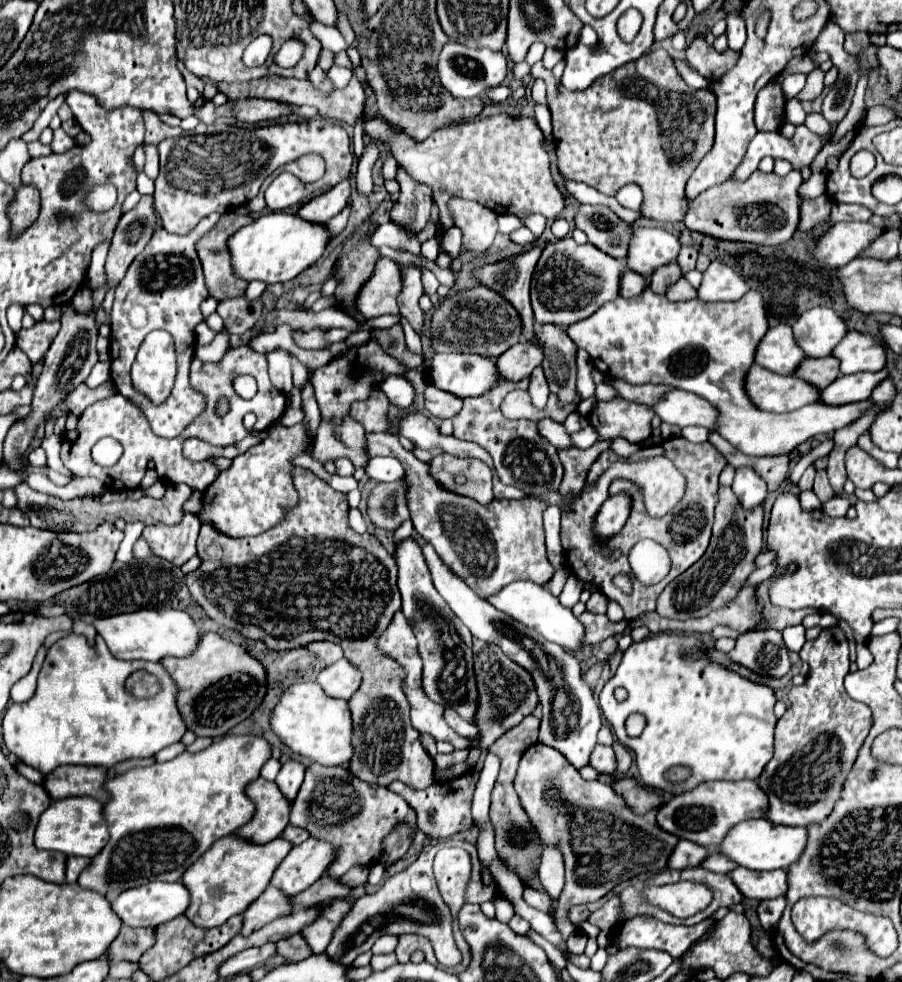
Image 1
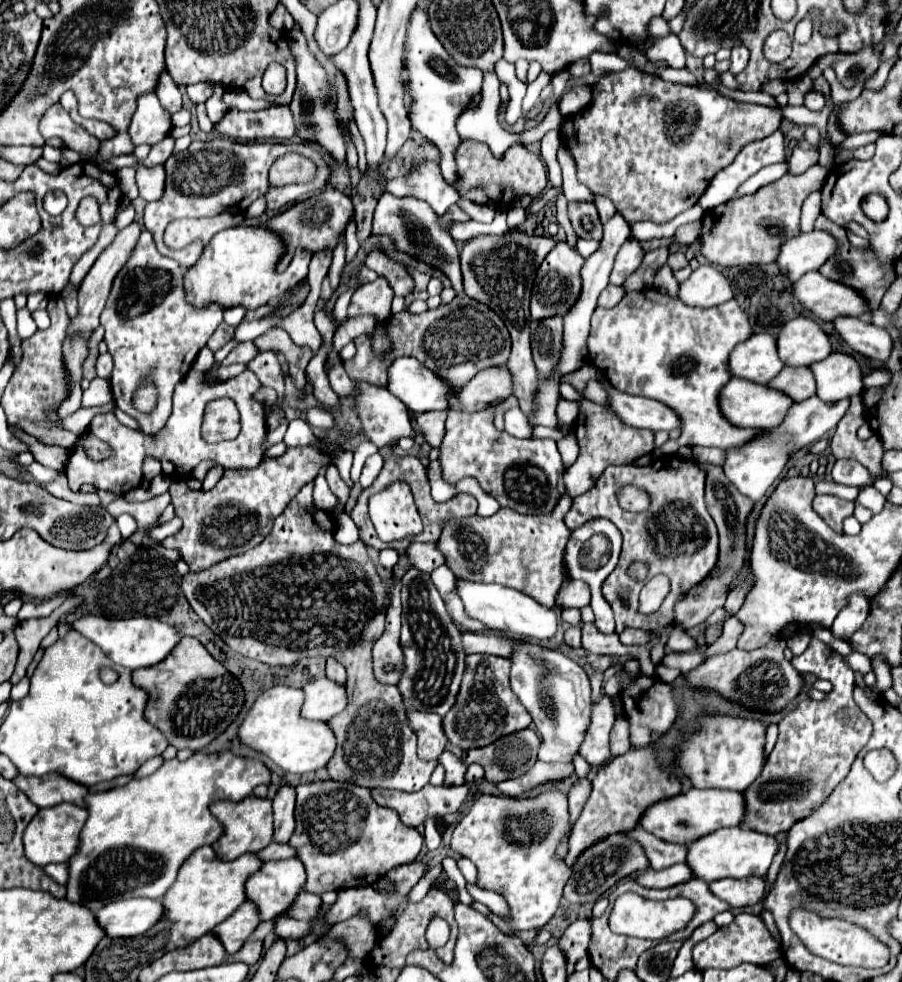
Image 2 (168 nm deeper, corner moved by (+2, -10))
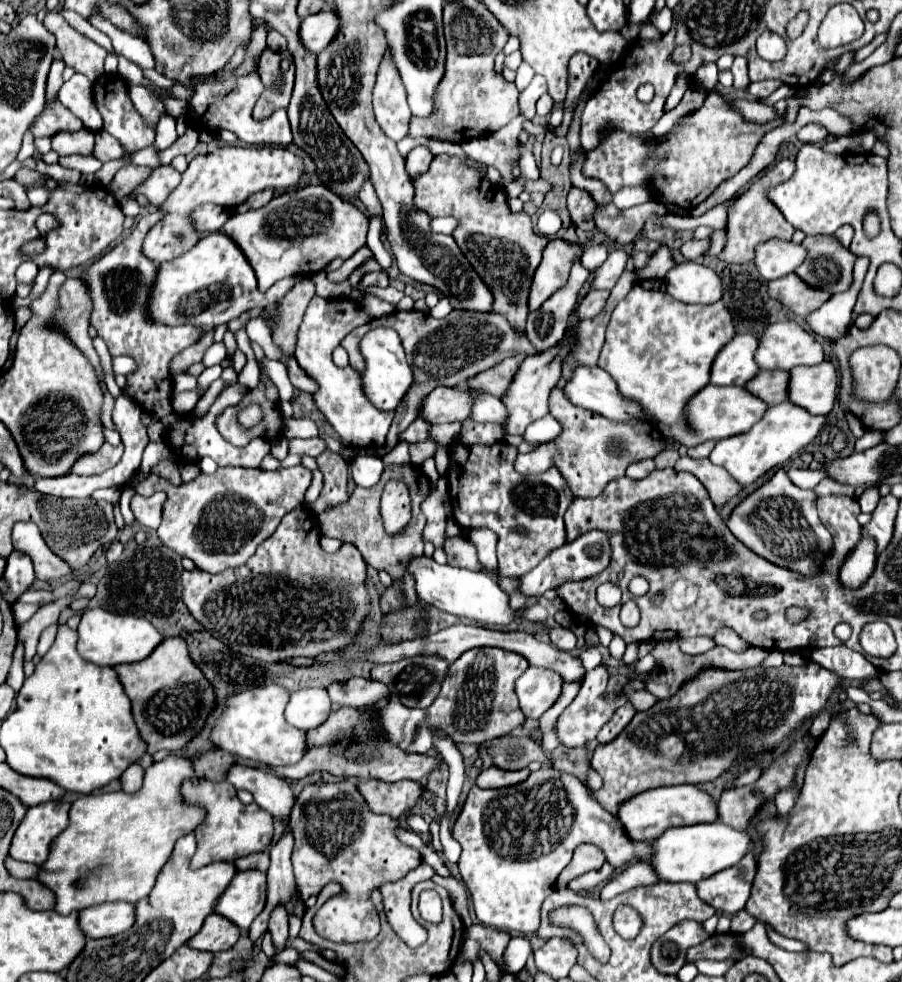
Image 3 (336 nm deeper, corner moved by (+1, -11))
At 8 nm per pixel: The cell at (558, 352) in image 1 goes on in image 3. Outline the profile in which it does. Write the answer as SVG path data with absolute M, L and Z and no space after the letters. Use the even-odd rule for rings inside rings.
M575 258L567 284L557 294L553 294L553 298L549 298L539 310L529 312L527 338L535 354L541 354L543 350L555 346L563 338L569 312L575 306L577 292L587 276L589 270L581 266L581 258Z

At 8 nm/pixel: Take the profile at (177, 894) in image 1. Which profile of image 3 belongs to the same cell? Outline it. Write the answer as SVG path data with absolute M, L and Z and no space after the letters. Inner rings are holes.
M105 902L103 906L91 906L91 910L79 912L79 926L87 938L107 938L127 932L135 924L135 904L131 902Z

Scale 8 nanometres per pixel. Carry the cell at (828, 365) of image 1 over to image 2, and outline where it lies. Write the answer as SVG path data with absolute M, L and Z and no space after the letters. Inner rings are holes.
M784 367L782 373L778 373L778 377L774 377L774 381L768 381L768 387L780 389L792 401L804 401L804 399L812 397L816 391L814 375L810 373L810 369L790 369L790 367Z

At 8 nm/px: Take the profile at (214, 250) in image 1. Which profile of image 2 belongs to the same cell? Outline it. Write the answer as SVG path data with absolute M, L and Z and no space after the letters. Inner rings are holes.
M222 213L222 215L210 217L210 219L180 219L180 221L172 221L164 231L164 243L170 249L182 249L192 241L202 239L204 245L206 245L212 239L214 233L218 233L222 229L236 227L242 221L244 221L242 215L232 215L232 213Z

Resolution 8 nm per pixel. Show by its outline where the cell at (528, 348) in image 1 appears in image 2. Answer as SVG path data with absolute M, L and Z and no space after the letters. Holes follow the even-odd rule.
M504 367L482 369L458 393L448 397L448 409L466 413L482 411L512 395L512 377Z

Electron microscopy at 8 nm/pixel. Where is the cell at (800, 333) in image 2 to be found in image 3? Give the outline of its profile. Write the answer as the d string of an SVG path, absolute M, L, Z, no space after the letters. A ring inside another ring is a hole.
M777 322L767 328L759 340L759 350L755 354L761 370L791 370L795 366L815 366L823 362L823 346L815 340L815 336L803 330L797 322Z

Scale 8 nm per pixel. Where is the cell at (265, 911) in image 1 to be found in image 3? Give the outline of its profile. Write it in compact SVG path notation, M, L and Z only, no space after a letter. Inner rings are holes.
M211 914L207 916L207 922L203 924L203 928L191 938L191 948L197 950L207 950L207 952L221 952L221 950L229 950L235 946L235 942L239 940L241 930L239 926L235 926L231 920L227 920L221 914Z

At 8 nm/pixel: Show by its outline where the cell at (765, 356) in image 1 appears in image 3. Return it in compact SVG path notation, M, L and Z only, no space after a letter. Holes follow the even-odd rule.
M737 334L731 344L723 346L715 366L711 366L711 384L717 386L745 386L759 374L755 352L759 338L753 334Z

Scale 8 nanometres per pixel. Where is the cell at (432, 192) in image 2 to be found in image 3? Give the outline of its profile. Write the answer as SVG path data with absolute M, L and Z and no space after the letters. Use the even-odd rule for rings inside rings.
M418 146L411 150L405 158L405 169L411 180L426 172L433 158L433 154L425 146Z

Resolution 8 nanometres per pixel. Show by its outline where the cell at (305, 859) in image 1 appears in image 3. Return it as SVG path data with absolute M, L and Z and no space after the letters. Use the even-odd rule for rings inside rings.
M261 870L237 872L231 886L219 898L217 914L227 916L231 922L247 930L253 920L263 912L267 902L267 874Z

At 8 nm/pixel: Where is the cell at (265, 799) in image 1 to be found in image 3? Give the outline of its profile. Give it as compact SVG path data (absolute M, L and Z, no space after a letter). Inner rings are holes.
M191 780L183 784L183 798L191 804L201 804L207 810L205 822L195 830L197 852L191 860L191 870L203 868L211 862L233 862L239 856L247 856L259 850L267 850L273 838L273 816L253 804L241 804L235 790L227 782Z

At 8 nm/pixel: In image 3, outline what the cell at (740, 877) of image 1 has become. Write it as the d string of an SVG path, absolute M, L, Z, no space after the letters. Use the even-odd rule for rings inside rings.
M747 856L739 866L713 874L703 882L697 882L699 898L703 898L715 910L737 914L739 910L745 908L749 900L755 870L757 870L757 860Z

